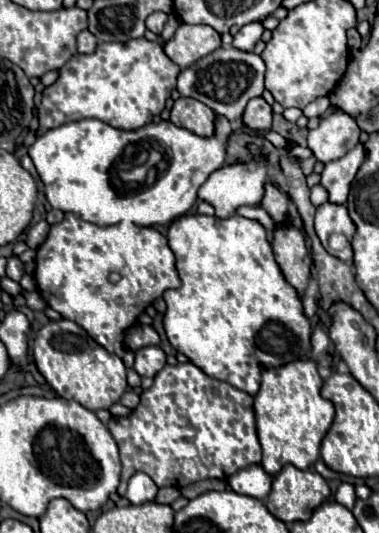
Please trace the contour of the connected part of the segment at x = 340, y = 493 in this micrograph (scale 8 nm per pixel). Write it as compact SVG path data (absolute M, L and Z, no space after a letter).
M343 482L335 494L335 500L352 510L356 500L355 487L350 483Z

